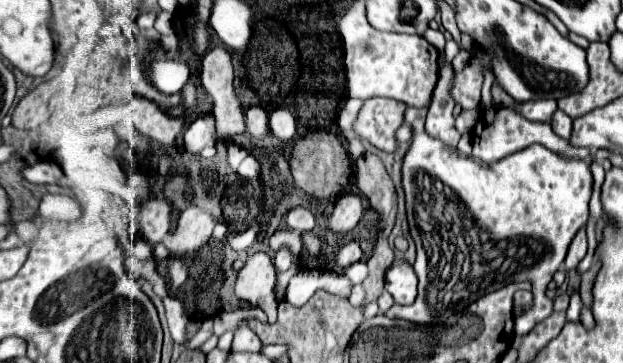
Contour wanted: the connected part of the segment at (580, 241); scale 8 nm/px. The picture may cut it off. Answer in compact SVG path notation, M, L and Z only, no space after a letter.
M585 226L575 234L571 246L569 246L569 252L567 252L567 258L565 258L565 270L573 270L577 268L577 264L585 258L587 254L587 234L585 234Z

